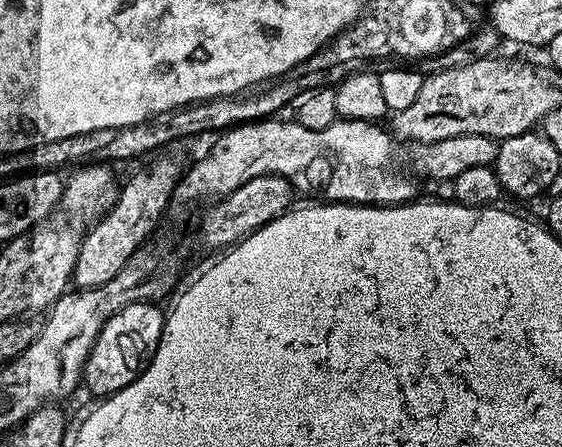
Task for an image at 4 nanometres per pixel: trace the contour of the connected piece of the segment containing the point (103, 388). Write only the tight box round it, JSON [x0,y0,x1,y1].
[82,302,164,397]

